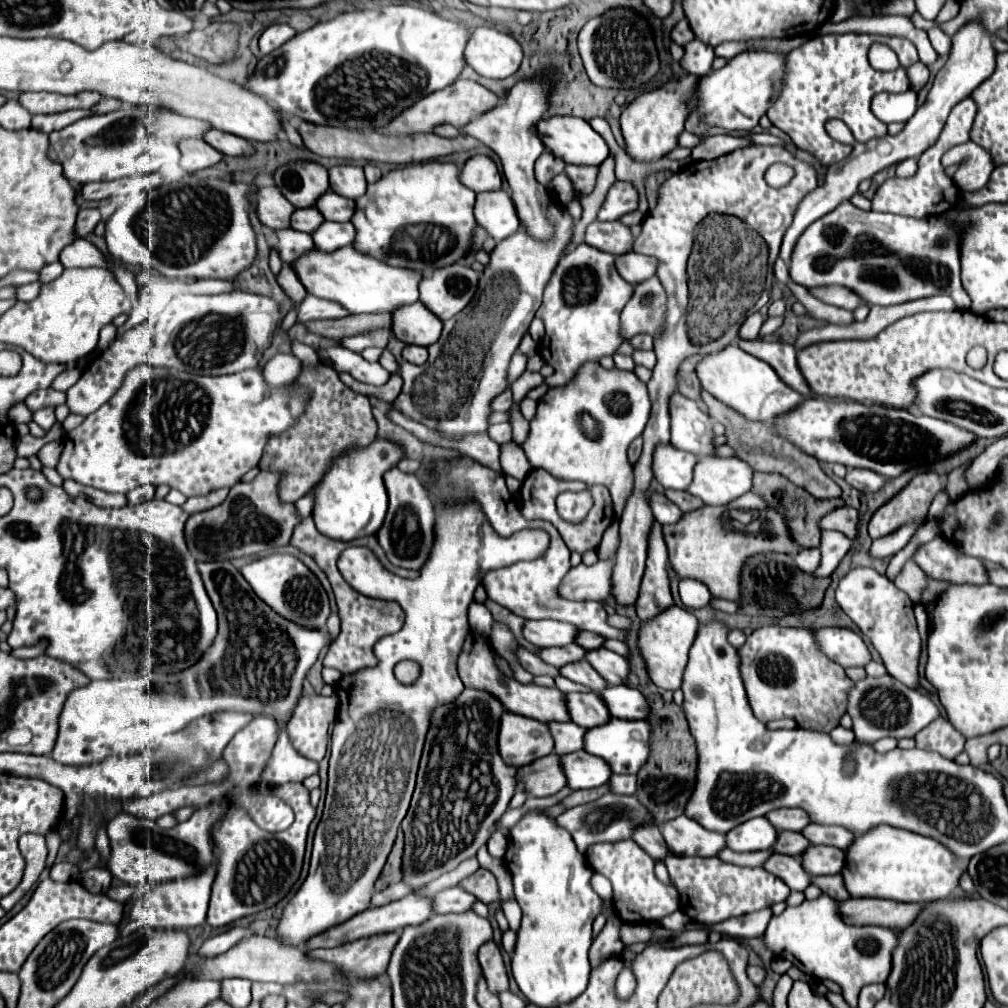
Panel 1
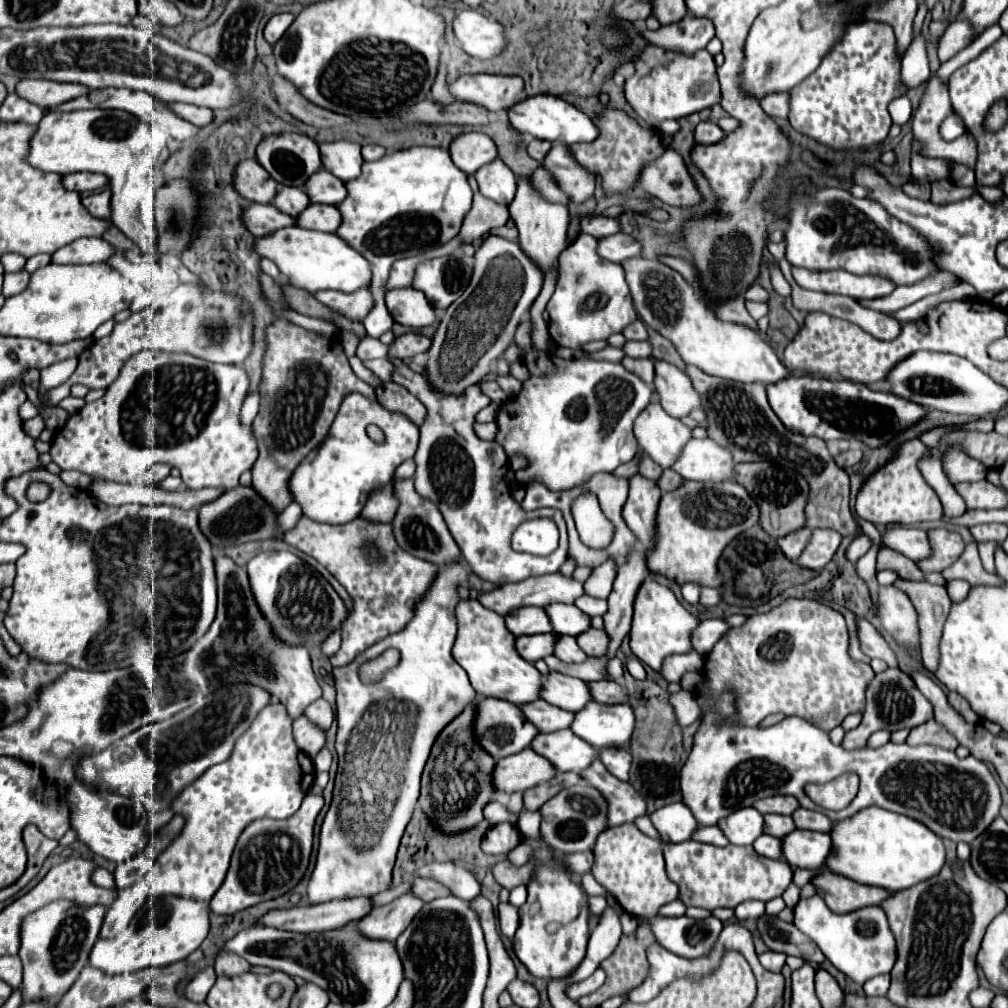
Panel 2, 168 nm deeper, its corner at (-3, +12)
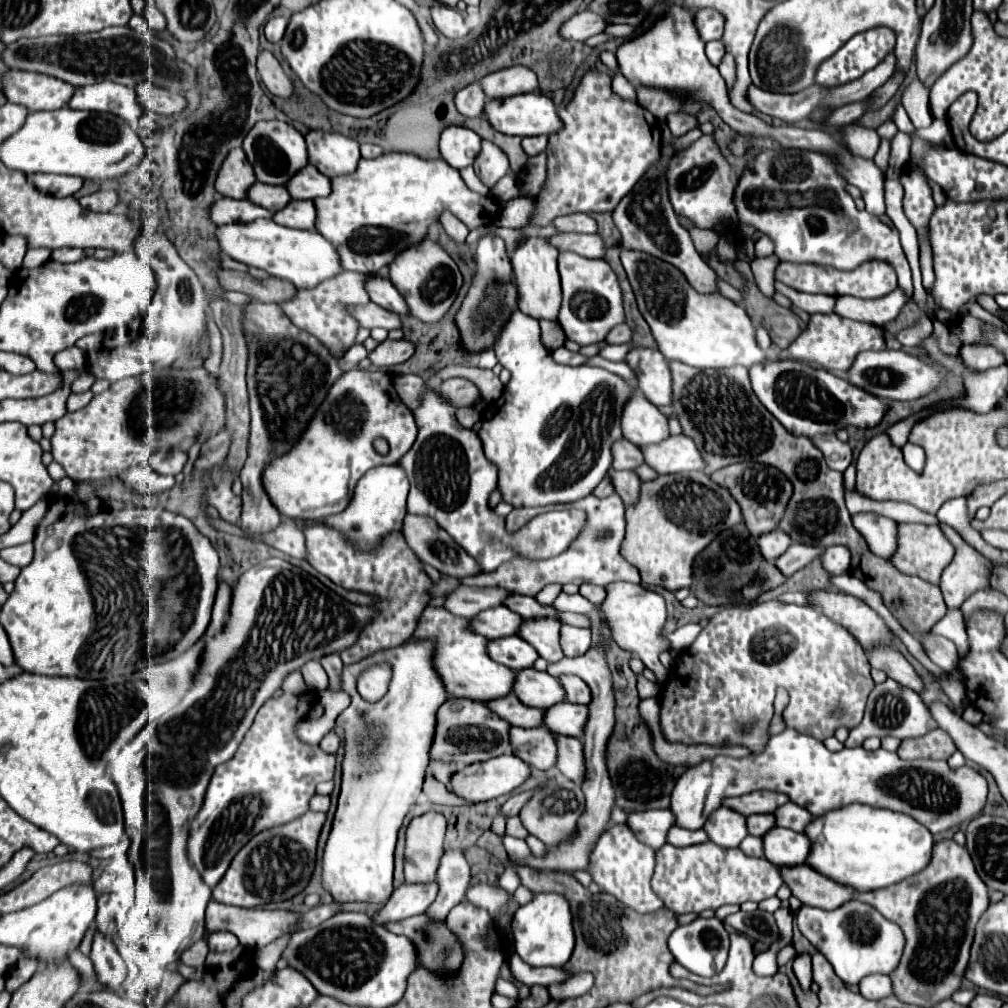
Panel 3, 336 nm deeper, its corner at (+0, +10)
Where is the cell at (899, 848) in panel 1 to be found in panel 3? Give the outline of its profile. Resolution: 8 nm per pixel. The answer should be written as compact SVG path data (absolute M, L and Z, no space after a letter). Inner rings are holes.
M866 804L840 806L812 818L804 834L810 840L806 864L838 884L852 886L856 892L886 888L920 872L930 862L934 846L930 830L914 818Z

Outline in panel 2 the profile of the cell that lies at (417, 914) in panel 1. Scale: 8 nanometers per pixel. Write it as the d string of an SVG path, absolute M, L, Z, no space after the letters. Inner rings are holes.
M371 898L331 900L319 906L297 906L289 910L271 910L261 918L261 924L269 924L291 932L329 932L339 930L351 922L359 922L373 910Z

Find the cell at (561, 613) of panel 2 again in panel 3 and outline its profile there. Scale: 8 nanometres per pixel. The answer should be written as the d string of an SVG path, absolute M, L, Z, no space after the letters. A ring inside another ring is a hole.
M510 594L502 606L514 610L522 618L536 618L536 616L554 616L556 618L556 608L554 606L542 606L530 596L522 594Z

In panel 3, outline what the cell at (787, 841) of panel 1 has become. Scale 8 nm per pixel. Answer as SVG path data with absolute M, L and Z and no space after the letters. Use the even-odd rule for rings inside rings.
M752 814L746 818L746 828L748 828L748 834L762 836L766 834L766 830L774 828L774 816L772 814Z

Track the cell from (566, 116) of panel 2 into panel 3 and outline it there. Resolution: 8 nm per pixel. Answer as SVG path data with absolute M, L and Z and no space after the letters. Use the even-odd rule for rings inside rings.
M526 92L518 96L508 96L508 98L496 98L488 100L484 114L490 122L490 126L502 134L510 136L540 136L540 134L552 134L562 128L562 120L558 118L554 102L538 92Z

